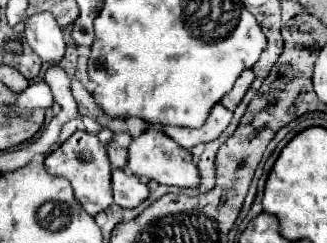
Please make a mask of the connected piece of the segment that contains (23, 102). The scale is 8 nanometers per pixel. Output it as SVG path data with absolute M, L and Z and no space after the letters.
M31 83L25 91L17 93L17 107L19 109L49 109L53 105L53 93L49 91L47 83Z

